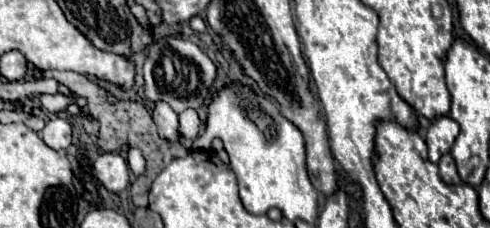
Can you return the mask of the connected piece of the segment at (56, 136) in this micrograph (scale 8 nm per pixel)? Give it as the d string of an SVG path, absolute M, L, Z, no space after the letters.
M62 117L50 119L42 129L44 143L56 151L62 151L70 145L70 135L72 135L72 127L68 119L62 119Z

